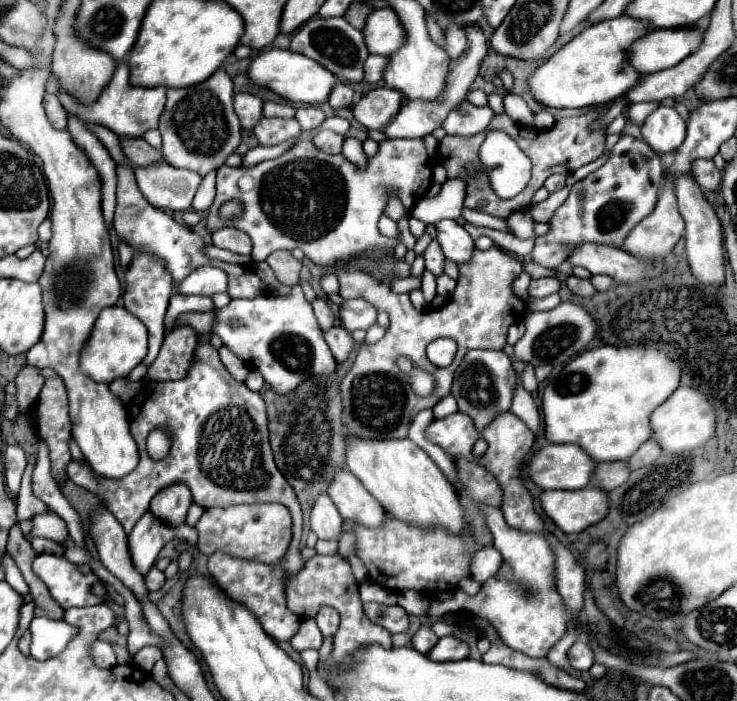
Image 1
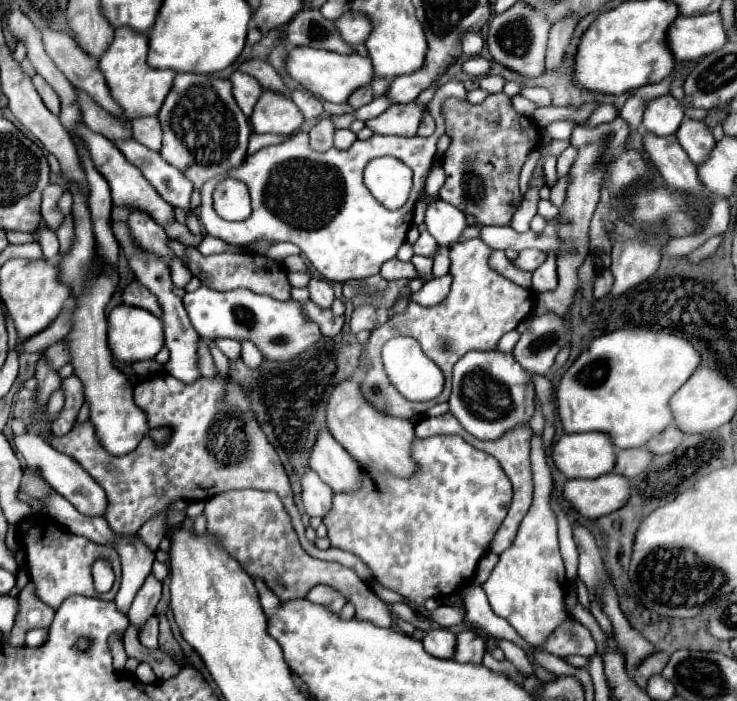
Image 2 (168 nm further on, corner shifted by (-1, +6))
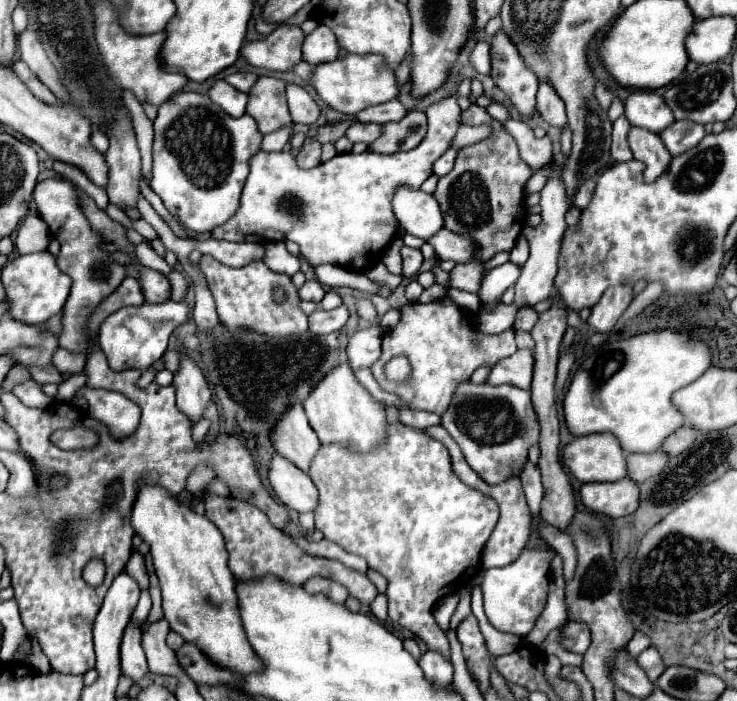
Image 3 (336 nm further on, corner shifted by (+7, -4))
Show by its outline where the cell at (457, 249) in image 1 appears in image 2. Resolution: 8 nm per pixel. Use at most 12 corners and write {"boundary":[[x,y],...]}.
{"boundary":[[443,199],[427,205],[423,223],[441,247],[457,243],[465,213]]}

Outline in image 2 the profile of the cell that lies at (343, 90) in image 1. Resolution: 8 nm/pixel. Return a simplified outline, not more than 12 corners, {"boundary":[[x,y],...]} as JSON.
{"boundary":[[371,87],[355,91],[349,97],[353,109],[373,101],[373,89]]}

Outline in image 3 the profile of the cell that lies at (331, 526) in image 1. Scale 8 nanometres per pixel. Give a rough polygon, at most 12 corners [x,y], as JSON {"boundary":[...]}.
{"boundary":[[273,455],[269,481],[297,513],[313,513],[319,491],[313,481]]}

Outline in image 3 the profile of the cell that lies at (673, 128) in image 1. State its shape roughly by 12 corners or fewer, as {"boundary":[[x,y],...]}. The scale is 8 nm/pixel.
{"boundary":[[655,91],[631,93],[625,117],[633,127],[661,133],[675,123]]}

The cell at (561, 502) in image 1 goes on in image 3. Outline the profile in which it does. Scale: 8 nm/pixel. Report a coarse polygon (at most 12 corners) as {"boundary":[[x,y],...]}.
{"boundary":[[631,479],[585,483],[581,503],[609,519],[639,505]]}

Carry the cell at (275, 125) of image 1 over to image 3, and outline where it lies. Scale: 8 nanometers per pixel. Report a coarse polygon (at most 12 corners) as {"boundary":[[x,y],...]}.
{"boundary":[[259,77],[247,113],[261,135],[293,125],[285,81]]}

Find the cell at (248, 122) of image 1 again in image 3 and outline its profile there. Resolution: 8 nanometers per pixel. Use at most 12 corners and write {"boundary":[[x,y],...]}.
{"boundary":[[225,81],[207,95],[231,117],[241,117],[247,95]]}

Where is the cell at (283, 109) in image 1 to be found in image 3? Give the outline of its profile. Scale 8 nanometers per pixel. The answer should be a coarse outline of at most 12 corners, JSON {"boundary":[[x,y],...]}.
{"boundary":[[233,73],[225,81],[239,91],[255,85],[255,73]]}

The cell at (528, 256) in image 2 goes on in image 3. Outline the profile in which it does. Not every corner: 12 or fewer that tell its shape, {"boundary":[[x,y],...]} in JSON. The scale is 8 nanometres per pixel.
{"boundary":[[515,263],[493,267],[481,285],[483,307],[493,307],[521,275]]}

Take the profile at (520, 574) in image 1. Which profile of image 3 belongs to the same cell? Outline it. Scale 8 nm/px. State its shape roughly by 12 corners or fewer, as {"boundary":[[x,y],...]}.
{"boundary":[[525,547],[483,569],[489,623],[525,637],[543,613],[555,557]]}

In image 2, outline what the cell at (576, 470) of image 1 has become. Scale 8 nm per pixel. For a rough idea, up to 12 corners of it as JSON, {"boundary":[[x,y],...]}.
{"boundary":[[599,431],[563,435],[553,461],[569,479],[613,471],[617,453]]}

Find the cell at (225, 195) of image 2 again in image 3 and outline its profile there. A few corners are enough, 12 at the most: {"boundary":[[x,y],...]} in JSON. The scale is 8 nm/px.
{"boundary":[[181,91],[153,121],[151,189],[195,233],[231,219],[261,137]]}

